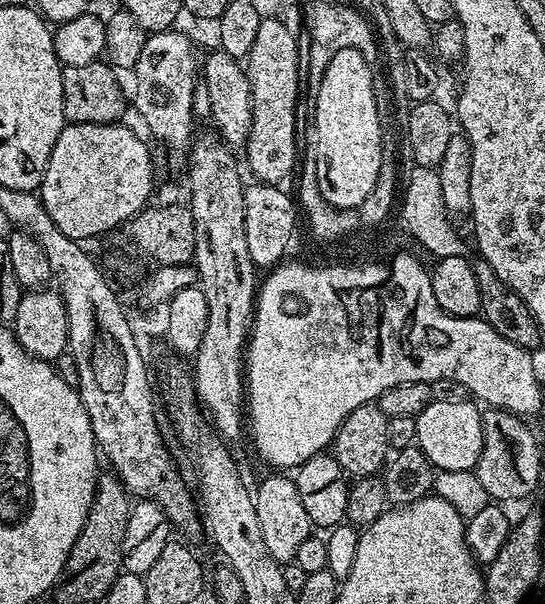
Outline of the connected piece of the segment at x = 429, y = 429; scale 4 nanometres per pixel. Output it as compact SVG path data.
M431 400L428 408L424 408L424 412L414 419L416 445L424 452L424 456L428 456L435 471L460 472L473 470L478 465L482 451L482 410L473 401L470 402Z

